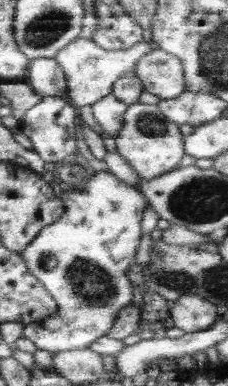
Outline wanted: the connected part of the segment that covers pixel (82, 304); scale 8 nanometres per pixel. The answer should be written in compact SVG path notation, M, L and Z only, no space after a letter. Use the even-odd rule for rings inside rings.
M106 170L95 172L84 187L77 184L77 189L73 190L71 185L68 192L61 192L60 198L66 206L66 214L44 228L21 254L33 275L41 280L59 306L58 312L46 320L24 324L22 336L33 342L36 348L51 353L86 348L98 339L109 336L109 330L118 318L117 314L132 304L136 288L128 278L128 270L134 264L136 252L140 248L140 238L144 234L142 216L148 202L143 193L134 186L124 184Z

